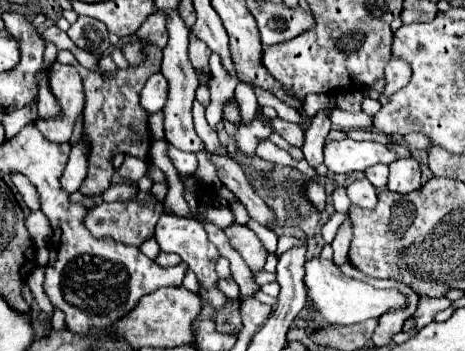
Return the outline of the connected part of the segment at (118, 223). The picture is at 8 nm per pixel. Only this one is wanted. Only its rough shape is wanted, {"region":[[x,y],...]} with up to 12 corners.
{"region":[[151,192],[89,208],[97,238],[141,246],[155,232],[161,202]]}

